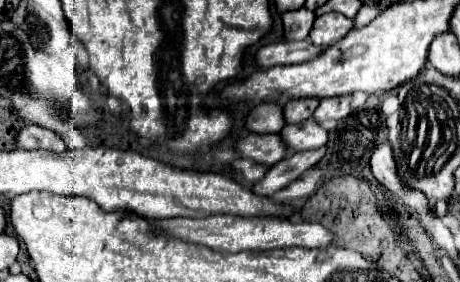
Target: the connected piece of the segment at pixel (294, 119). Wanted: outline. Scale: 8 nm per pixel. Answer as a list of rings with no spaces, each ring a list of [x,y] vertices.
[[[289,101],[283,105],[285,123],[301,123],[313,115],[319,101]]]

